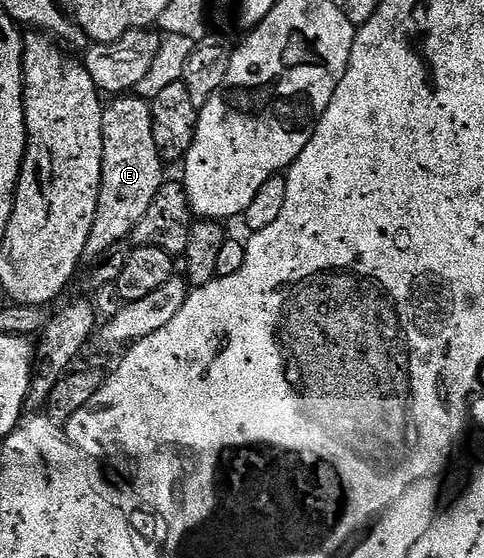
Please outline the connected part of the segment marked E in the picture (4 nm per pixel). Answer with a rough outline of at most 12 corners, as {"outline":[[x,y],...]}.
{"outline":[[151,105],[104,106],[88,260],[125,241],[166,181]]}

